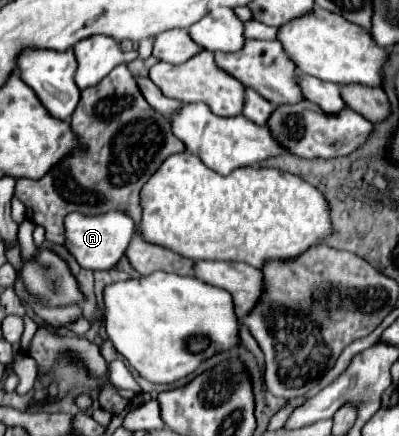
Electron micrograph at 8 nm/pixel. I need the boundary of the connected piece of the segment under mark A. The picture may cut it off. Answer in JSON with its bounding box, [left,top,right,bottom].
[64,212,134,270]

